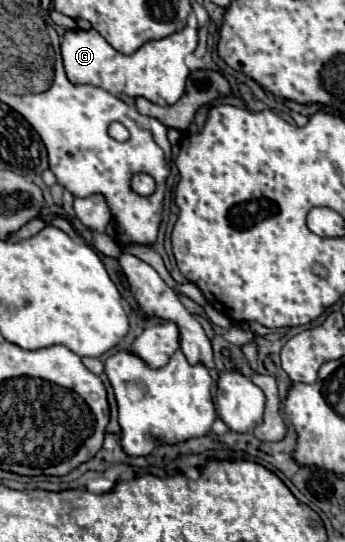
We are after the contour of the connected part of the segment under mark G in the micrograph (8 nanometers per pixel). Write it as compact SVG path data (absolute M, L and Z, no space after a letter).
M186 26L180 32L166 36L162 40L146 42L138 52L126 56L116 52L96 30L66 30L60 40L62 60L66 68L66 76L72 84L92 84L100 86L114 96L126 94L132 98L146 98L154 104L168 106L174 104L186 84L188 66L184 64L184 58L194 52L198 44L198 34L194 28Z

